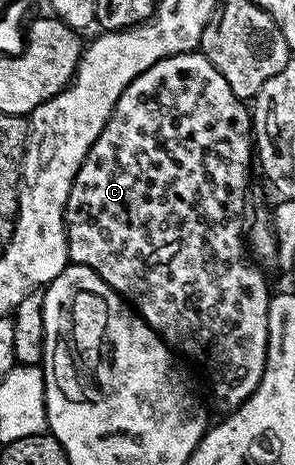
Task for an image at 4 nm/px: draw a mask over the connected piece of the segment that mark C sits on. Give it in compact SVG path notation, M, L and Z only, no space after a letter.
M202 51L182 52L165 58L145 74L141 74L123 91L109 122L101 130L97 142L89 150L77 178L69 190L67 212L63 217L67 223L67 259L72 264L89 266L108 284L117 295L123 297L144 322L180 357L188 356L203 367L211 379L210 403L226 414L240 408L254 394L263 377L267 361L267 339L269 338L269 306L272 293L267 292L264 269L249 255L245 247L245 218L247 212L247 187L251 184L253 168L253 116L248 105L229 90L229 82L221 78L219 71L203 57Z

